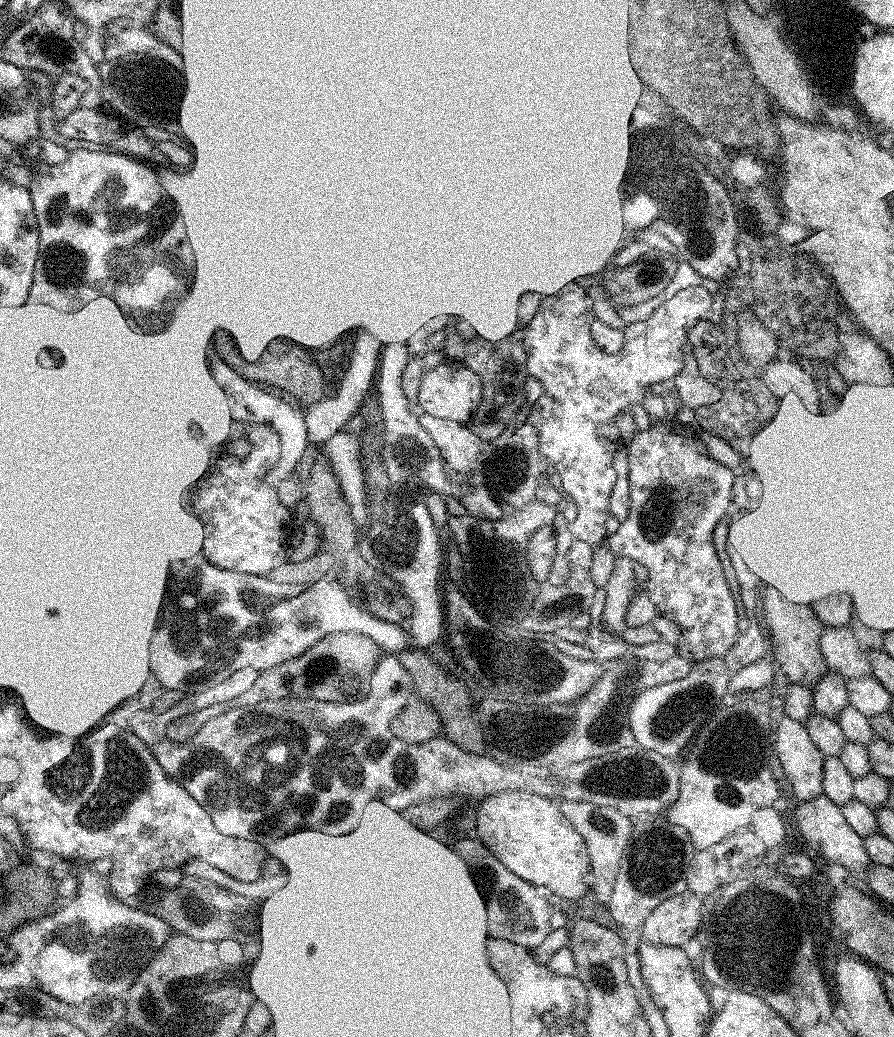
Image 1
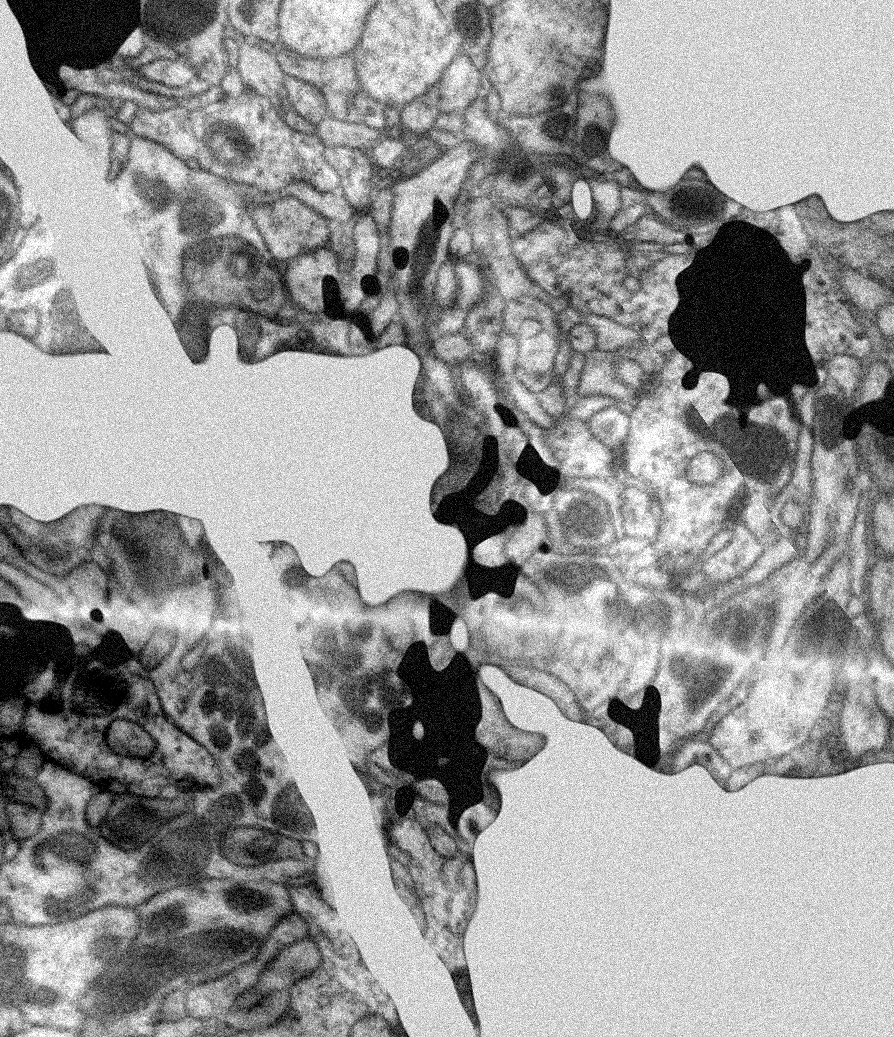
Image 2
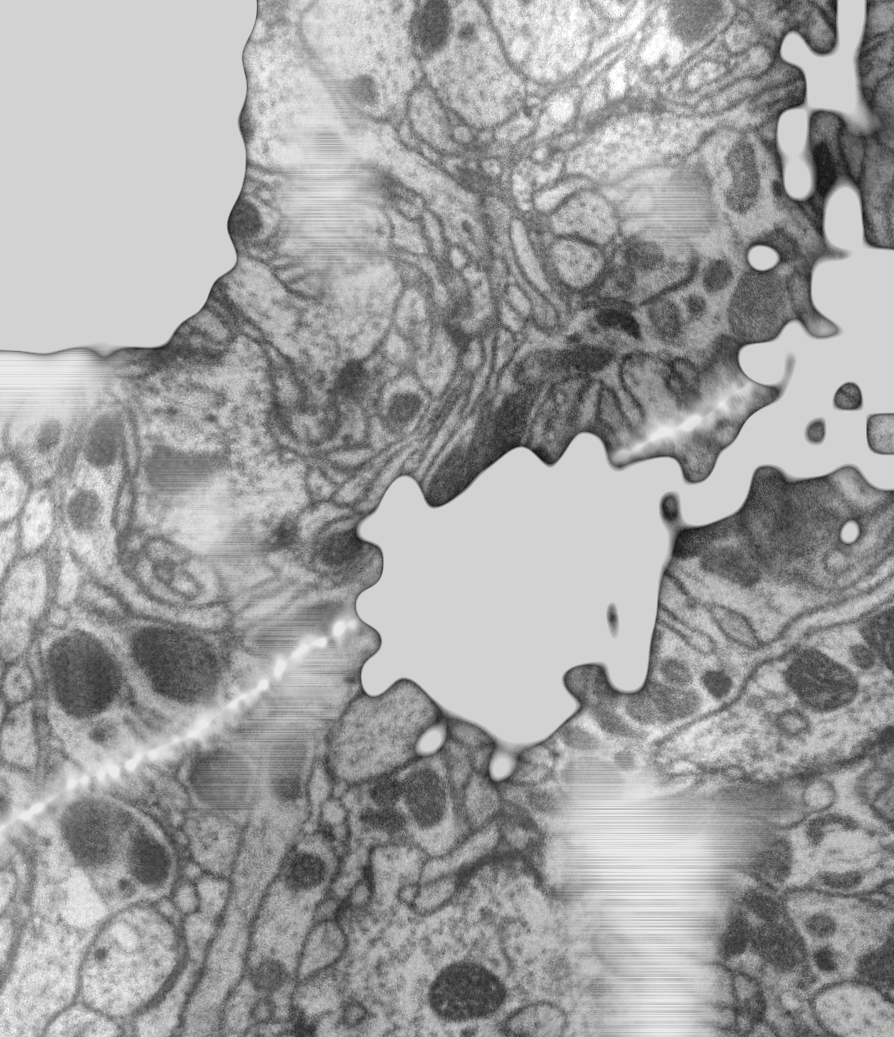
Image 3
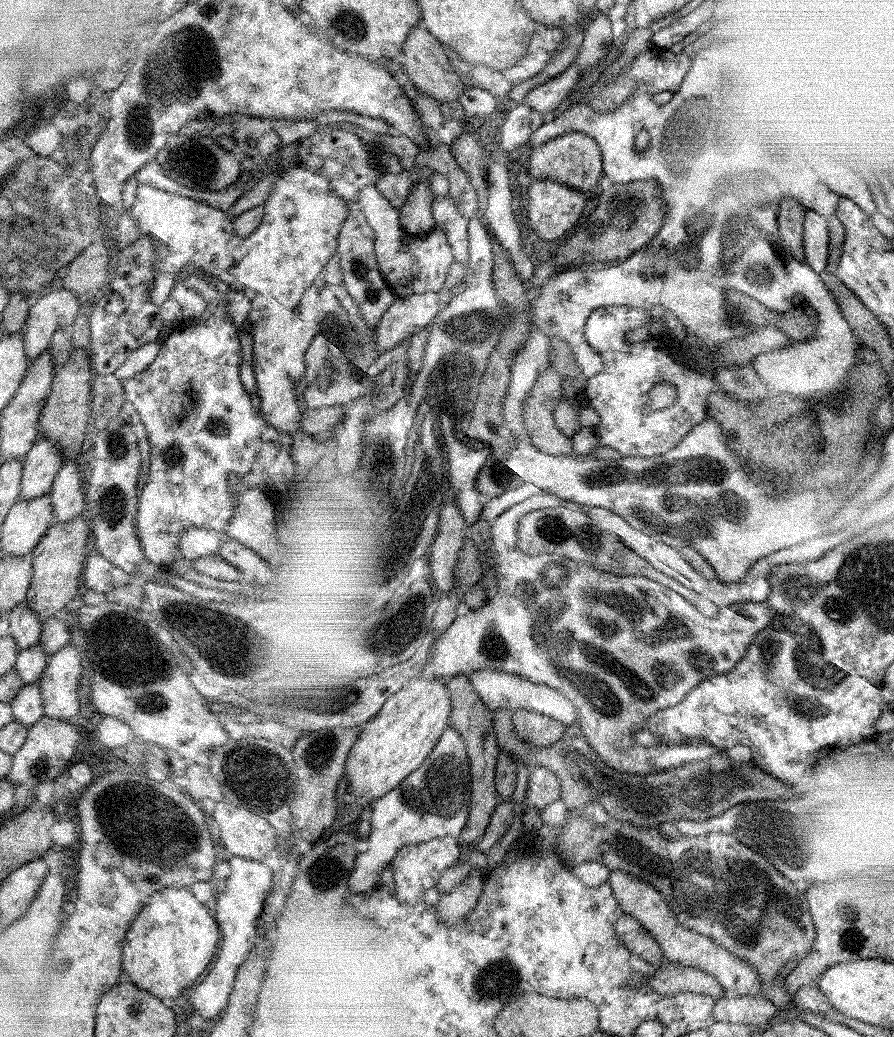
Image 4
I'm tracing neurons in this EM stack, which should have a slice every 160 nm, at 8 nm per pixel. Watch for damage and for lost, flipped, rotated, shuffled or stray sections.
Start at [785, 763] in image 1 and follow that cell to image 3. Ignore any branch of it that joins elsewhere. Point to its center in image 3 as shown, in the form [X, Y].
[17, 747]

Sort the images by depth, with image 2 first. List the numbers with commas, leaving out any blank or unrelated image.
2, 3, 4, 1

